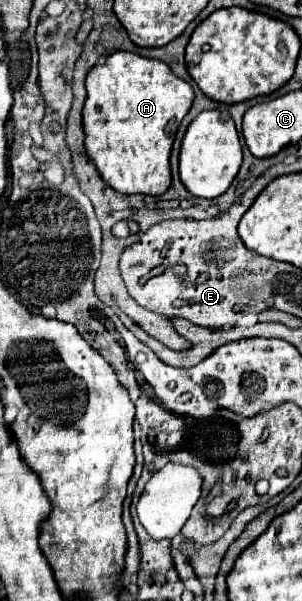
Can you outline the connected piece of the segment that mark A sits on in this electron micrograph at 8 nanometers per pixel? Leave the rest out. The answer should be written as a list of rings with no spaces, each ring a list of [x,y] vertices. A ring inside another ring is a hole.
[[[113,52],[103,64],[95,64],[85,80],[87,100],[83,106],[83,132],[85,150],[95,164],[99,176],[121,194],[147,194],[161,196],[171,184],[169,154],[175,132],[193,104],[193,88],[177,78],[167,64],[143,58],[133,52]]]

